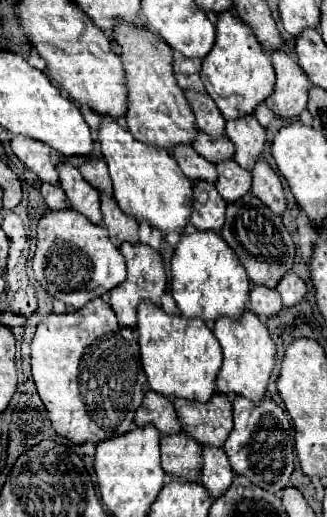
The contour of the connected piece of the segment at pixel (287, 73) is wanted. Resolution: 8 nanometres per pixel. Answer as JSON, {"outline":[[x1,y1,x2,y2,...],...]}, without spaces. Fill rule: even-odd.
{"outline":[[281,48,271,50,271,62,277,72,277,84,265,104,277,116,297,118,307,106,309,76,295,60,291,60,291,54]]}

